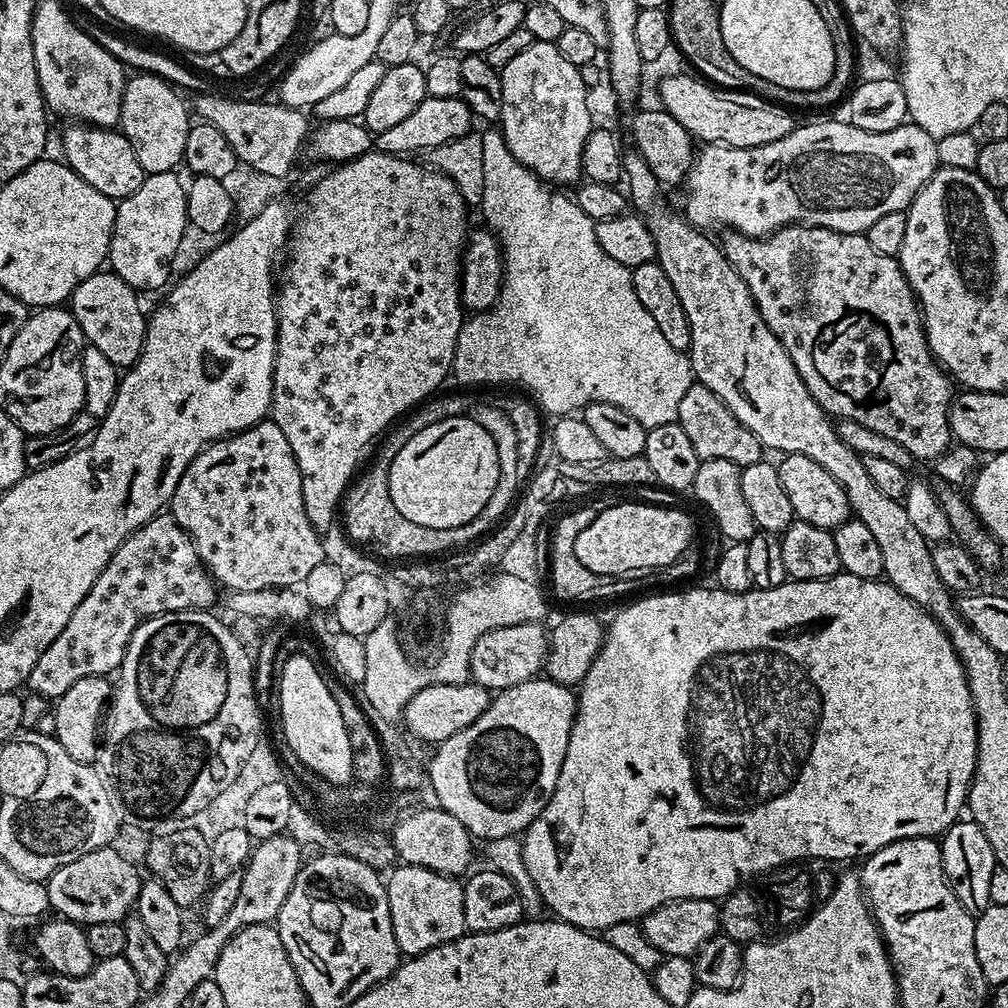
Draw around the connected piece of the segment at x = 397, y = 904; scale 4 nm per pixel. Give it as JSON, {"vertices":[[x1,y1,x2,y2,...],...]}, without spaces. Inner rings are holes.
{"vertices":[[401,863,387,873,386,887,388,890,388,905,390,906,390,922,394,926,394,938,405,957,417,956,434,946,442,946,446,942,465,935,466,914,462,914,464,885,457,877,443,876,429,868]]}

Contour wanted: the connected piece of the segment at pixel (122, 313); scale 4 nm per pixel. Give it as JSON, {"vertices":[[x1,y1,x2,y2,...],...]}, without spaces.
{"vertices":[[101,270,90,278,86,278,86,282,79,284,70,297,71,314,78,322,85,341,91,347,102,350,102,354,106,354,106,358,110,358,110,362,120,370,131,368,136,363,137,358,144,352,146,312,144,316,143,310,140,309,139,298,141,299,137,289,130,287,126,282,122,282,122,278,118,278,115,272,111,270]]}

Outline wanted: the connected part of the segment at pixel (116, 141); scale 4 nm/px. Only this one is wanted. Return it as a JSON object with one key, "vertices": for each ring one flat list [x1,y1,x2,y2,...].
{"vertices":[[72,122,64,132,63,163,72,168,94,190,102,190,110,199,117,202,124,200,138,186,142,186,146,173,134,155,134,146,124,137,123,132,110,128,94,128,91,124]]}

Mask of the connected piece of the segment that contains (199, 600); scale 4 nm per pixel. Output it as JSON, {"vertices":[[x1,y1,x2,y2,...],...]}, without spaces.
{"vertices":[[157,514,147,520,138,530,134,530,118,546,118,550,106,562,106,570,98,574,98,582,90,586,90,594,78,602,78,610,70,614,70,622,50,642,50,646,38,658,34,670,28,675,26,688,28,692,37,692,40,696,58,698,79,682,91,676,108,676,115,673,124,661,134,630,144,620,152,616,161,616,163,612,186,612,189,610,208,610,216,600,218,585,212,579,207,568,201,564,191,538,178,526,170,514]]}

